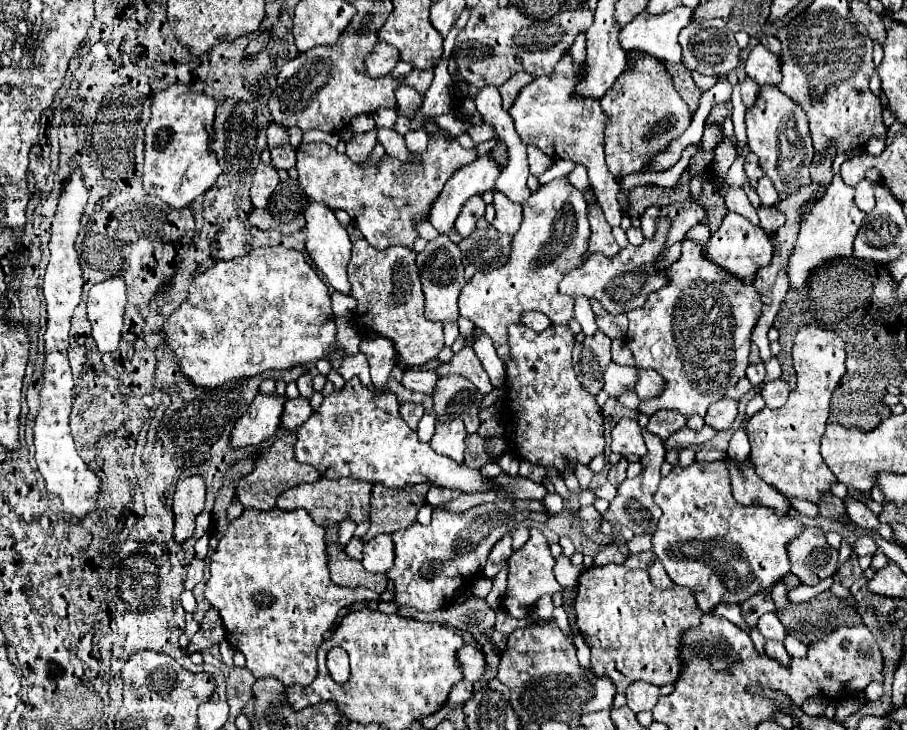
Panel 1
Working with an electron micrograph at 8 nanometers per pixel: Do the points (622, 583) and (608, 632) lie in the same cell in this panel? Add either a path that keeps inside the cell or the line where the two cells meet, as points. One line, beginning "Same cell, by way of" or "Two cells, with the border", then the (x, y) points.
Same cell, by way of (607, 629)

